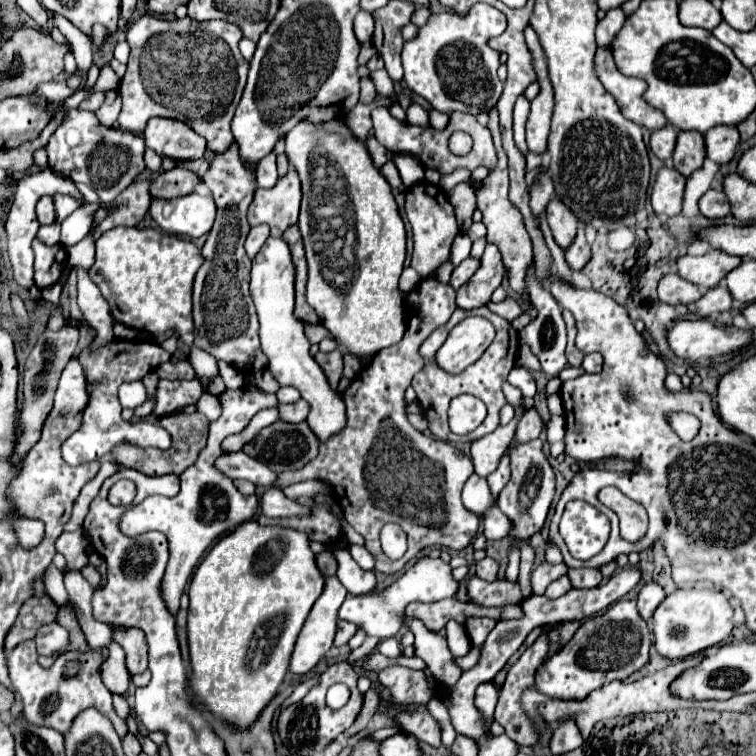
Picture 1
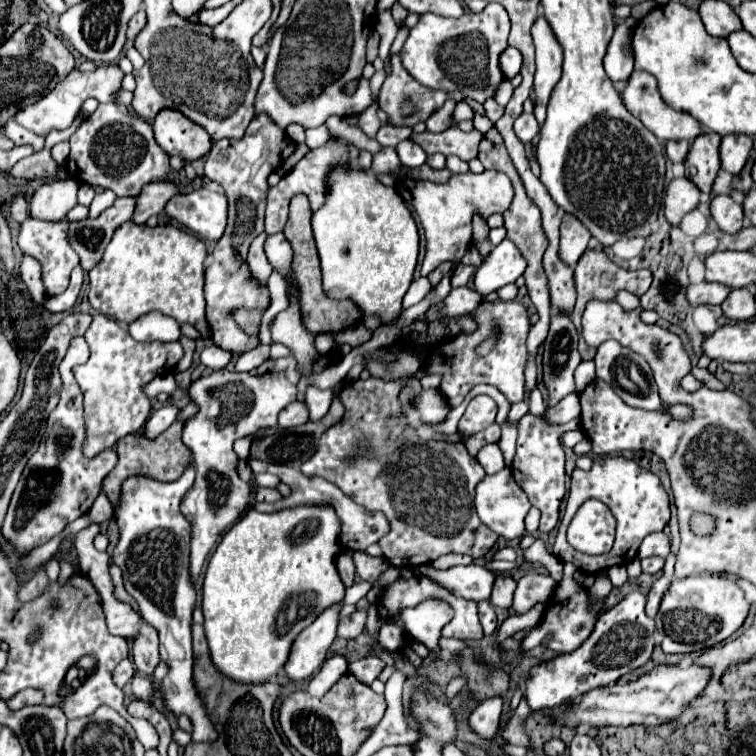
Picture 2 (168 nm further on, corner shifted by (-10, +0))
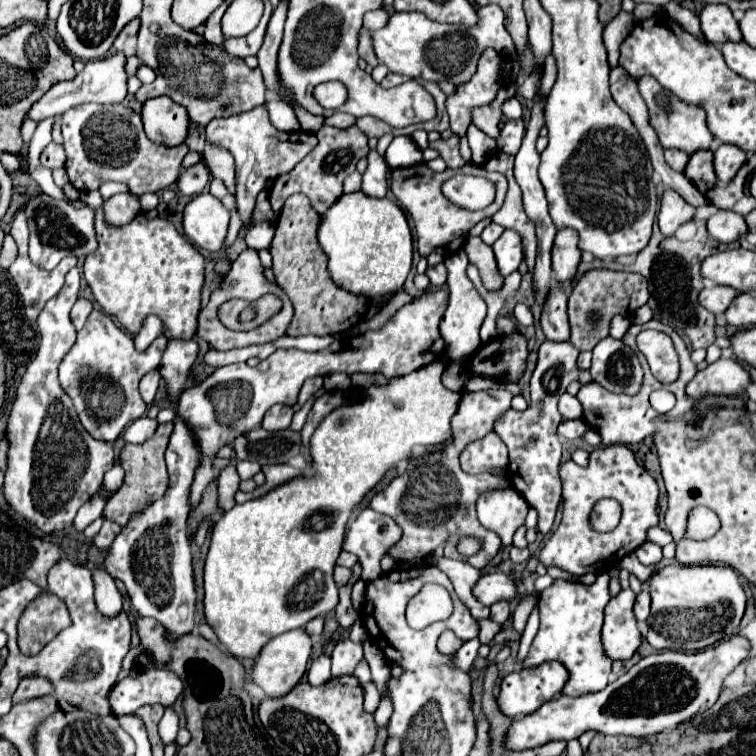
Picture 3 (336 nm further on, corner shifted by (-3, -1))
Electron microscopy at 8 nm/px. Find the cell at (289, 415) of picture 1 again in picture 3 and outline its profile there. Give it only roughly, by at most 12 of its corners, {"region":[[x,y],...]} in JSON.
{"region":[[272,405],[262,429],[288,429],[292,407]]}

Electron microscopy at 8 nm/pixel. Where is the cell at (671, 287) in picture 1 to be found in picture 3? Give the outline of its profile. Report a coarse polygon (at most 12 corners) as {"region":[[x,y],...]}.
{"region":[[706,287],[700,303],[720,315],[738,293],[732,287]]}

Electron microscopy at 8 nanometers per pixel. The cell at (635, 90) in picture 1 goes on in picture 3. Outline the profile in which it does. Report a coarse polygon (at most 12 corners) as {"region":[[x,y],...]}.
{"region":[[638,81],[664,149],[692,155],[712,147],[706,115],[664,91]]}

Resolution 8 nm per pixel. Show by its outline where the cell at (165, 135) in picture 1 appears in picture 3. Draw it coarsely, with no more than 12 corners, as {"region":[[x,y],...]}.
{"region":[[168,97],[142,103],[148,139],[186,141],[188,113]]}

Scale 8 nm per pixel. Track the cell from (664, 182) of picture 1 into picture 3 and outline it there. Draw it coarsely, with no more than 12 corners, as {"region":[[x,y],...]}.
{"region":[[666,189],[660,203],[662,235],[694,217],[696,209],[676,191]]}

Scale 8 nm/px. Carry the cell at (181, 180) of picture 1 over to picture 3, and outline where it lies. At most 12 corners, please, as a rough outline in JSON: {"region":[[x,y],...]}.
{"region":[[120,193],[104,201],[104,219],[130,223],[142,209],[138,197]]}

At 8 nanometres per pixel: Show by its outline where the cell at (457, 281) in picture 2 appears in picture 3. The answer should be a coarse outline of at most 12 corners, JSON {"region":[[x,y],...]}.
{"region":[[444,263],[426,269],[430,287],[440,289],[446,283]]}

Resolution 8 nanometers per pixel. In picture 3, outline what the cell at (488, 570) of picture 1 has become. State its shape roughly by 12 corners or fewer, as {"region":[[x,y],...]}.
{"region":[[494,603],[490,619],[502,625],[510,617],[510,603]]}

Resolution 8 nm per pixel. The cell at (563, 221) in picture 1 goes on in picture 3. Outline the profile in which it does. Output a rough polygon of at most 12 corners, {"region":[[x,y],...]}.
{"region":[[560,229],[552,247],[552,273],[572,281],[580,263],[576,231]]}

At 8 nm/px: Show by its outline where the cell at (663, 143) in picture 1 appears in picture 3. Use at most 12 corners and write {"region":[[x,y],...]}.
{"region":[[666,149],[666,163],[684,173],[690,159],[688,153]]}

